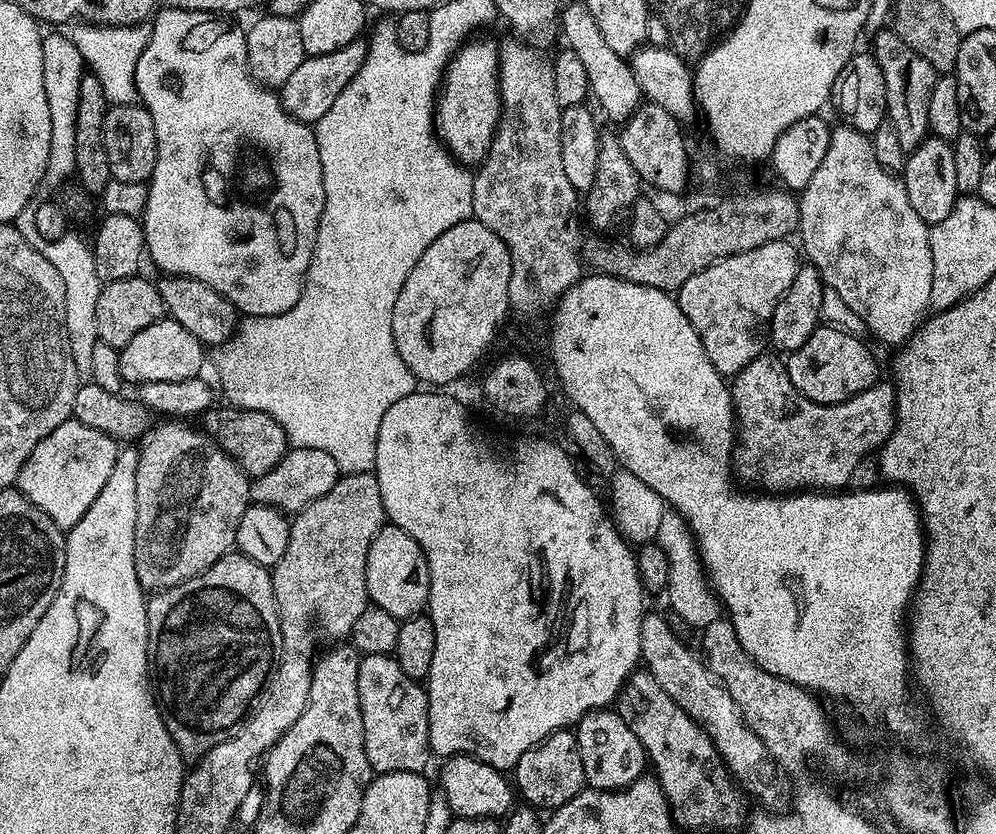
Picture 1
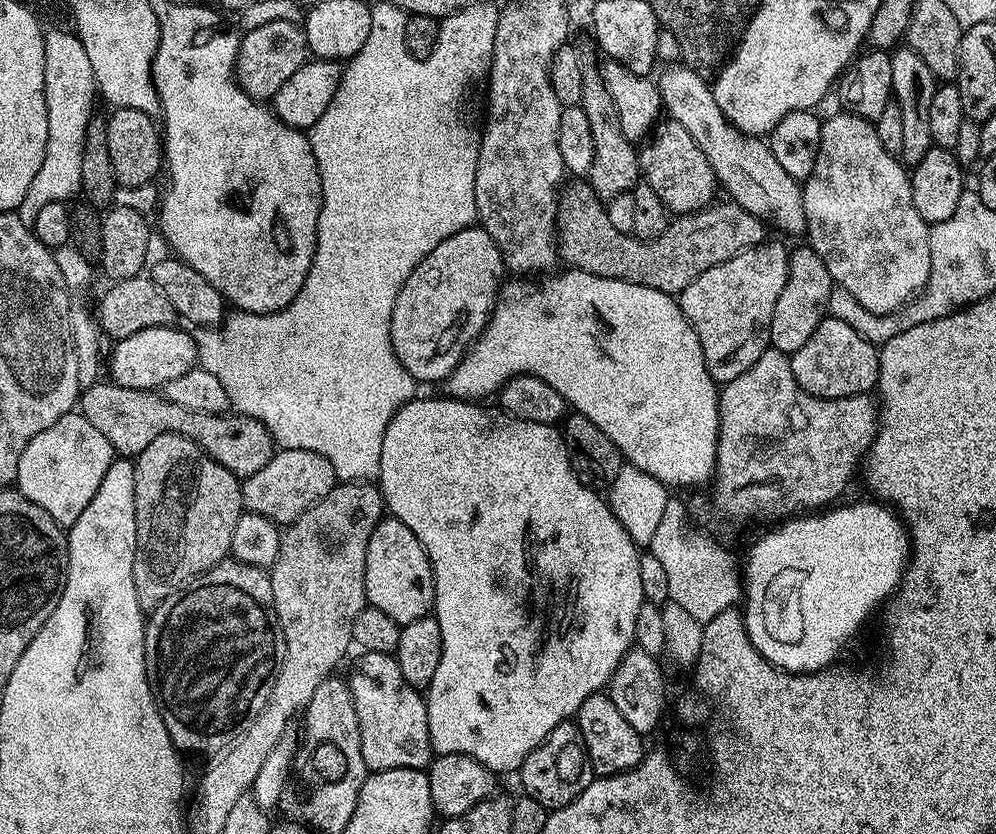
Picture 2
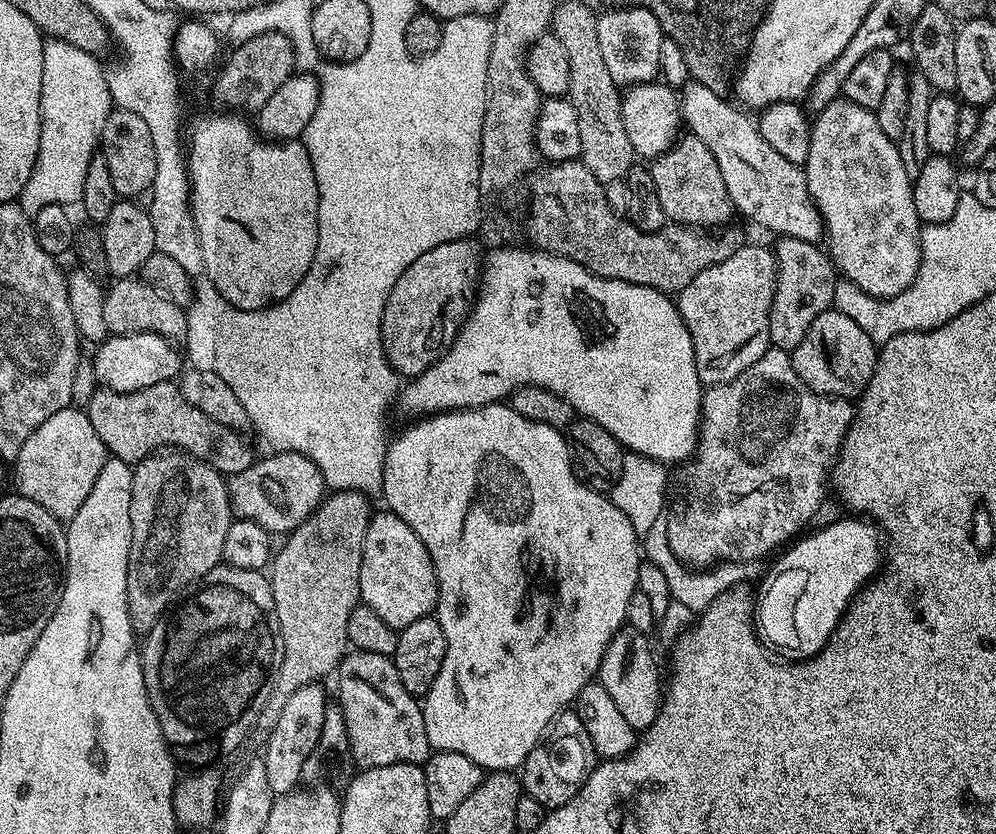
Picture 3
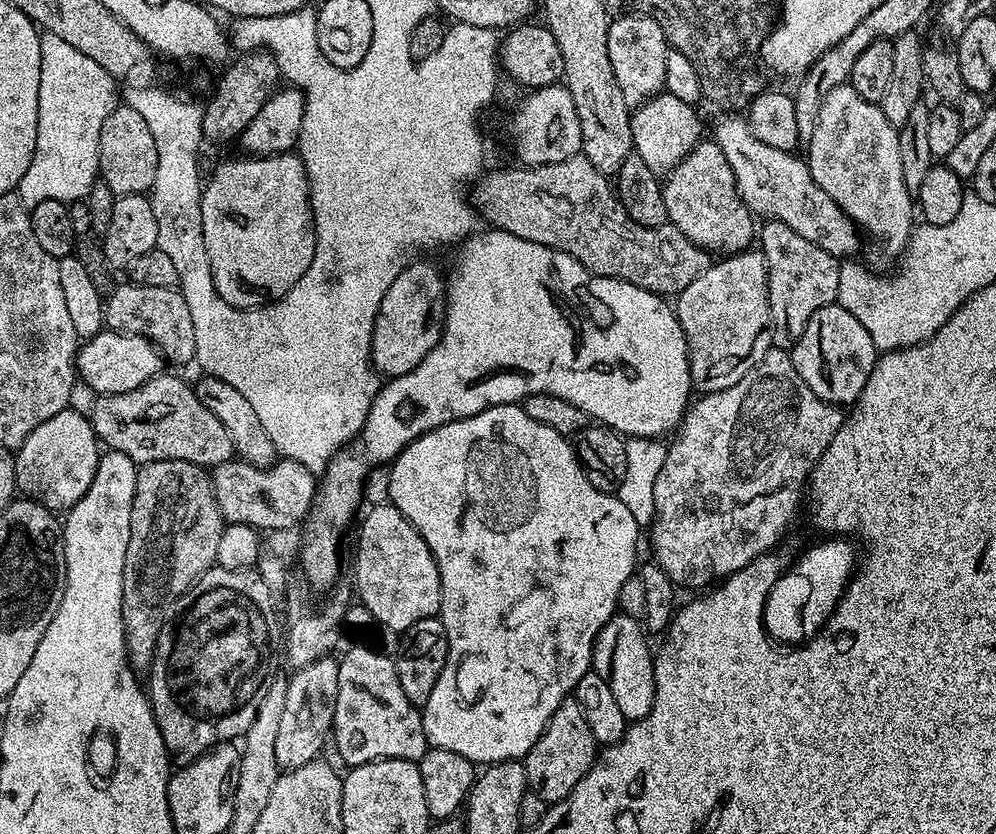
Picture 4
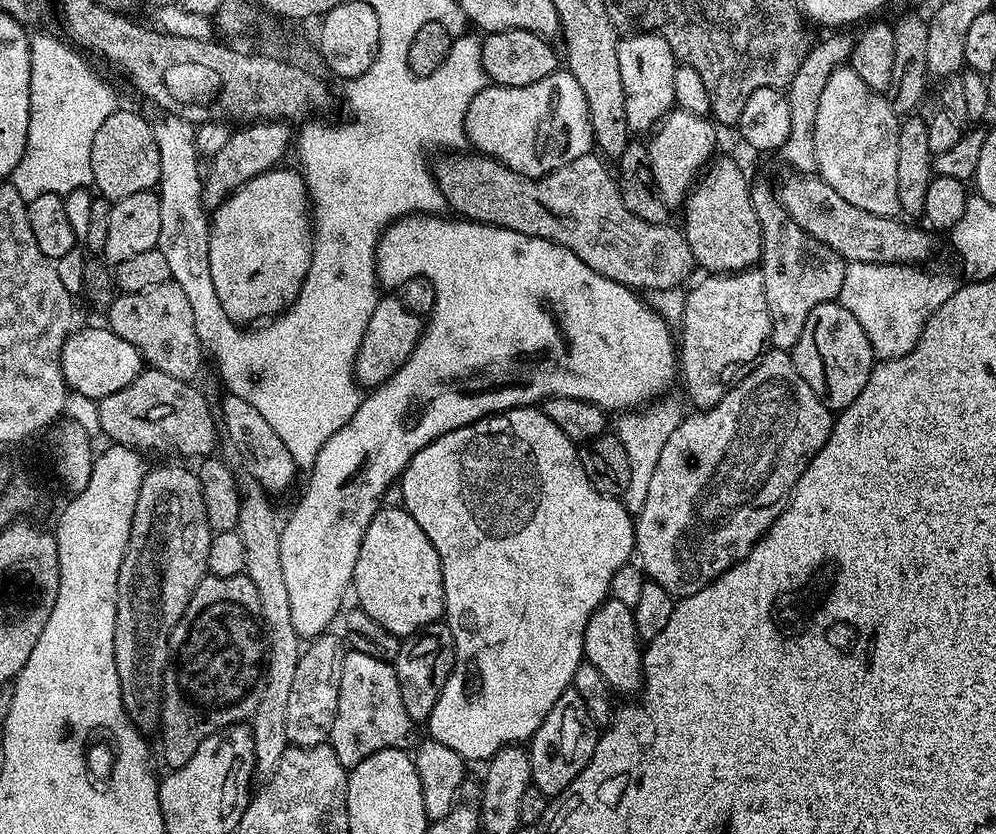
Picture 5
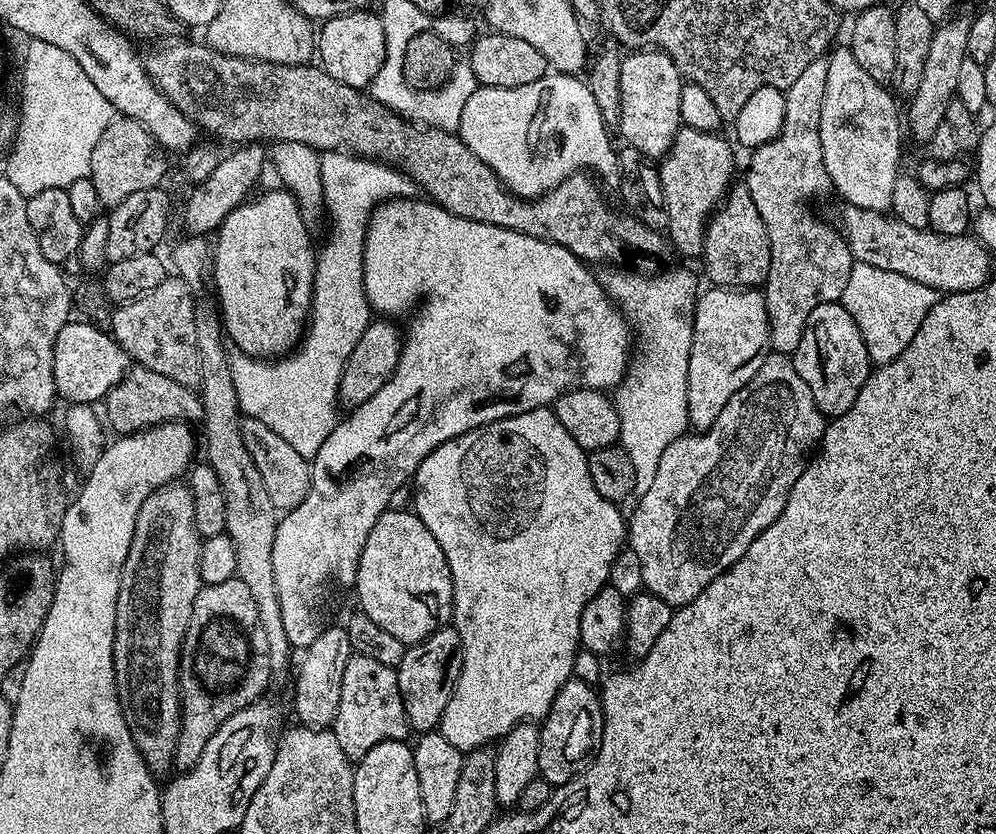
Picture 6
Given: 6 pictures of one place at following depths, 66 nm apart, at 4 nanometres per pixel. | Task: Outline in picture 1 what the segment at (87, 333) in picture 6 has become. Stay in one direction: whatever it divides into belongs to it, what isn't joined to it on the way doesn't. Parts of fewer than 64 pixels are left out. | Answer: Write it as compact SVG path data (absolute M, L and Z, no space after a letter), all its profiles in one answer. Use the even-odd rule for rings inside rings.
M165 318L154 322L154 326L146 326L146 330L138 330L126 346L119 349L120 376L129 380L133 386L139 386L146 382L182 382L186 378L200 376L200 367L204 364L205 345L200 343L186 326L178 321Z

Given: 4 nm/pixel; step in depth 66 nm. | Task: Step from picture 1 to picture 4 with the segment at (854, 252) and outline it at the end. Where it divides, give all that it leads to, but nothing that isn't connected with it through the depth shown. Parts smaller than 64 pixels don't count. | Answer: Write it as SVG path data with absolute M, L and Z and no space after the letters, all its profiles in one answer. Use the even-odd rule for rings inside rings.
M851 83L843 84L842 86L834 86L834 90L830 90L830 94L826 94L826 98L822 102L822 110L818 113L818 126L814 126L814 134L806 142L808 154L806 153L806 161L810 174L813 176L814 182L822 188L853 221L856 227L865 232L868 231L874 239L880 242L880 252L884 256L896 256L905 251L908 247L908 239L914 227L912 220L912 212L914 216L914 200L906 190L906 182L902 178L902 150L898 150L899 131L894 126L890 126L890 122L886 122L886 114L882 114L879 104L871 104L866 98L862 98L862 94L858 94L858 90L854 90Z

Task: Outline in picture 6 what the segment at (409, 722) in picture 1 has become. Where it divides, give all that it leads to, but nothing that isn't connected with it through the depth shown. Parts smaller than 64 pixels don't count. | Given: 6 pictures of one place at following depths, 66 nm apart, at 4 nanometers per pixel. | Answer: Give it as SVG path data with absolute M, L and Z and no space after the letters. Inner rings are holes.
M353 656L342 670L336 716L330 731L338 746L349 758L359 758L383 740L404 740L410 726L396 691L396 674L389 665L374 662L374 658Z

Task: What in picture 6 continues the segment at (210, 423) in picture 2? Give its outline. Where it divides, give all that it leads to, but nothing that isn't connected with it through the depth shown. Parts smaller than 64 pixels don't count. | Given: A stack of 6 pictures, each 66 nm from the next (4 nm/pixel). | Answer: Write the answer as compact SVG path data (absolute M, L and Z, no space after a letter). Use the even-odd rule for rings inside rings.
M139 366L129 367L124 376L108 391L108 395L102 401L102 407L107 427L109 424L110 427L117 428L117 433L120 434L135 432L154 424L163 424L165 420L196 422L203 414L200 397L193 389L174 382L174 378L154 374L154 370L146 370Z

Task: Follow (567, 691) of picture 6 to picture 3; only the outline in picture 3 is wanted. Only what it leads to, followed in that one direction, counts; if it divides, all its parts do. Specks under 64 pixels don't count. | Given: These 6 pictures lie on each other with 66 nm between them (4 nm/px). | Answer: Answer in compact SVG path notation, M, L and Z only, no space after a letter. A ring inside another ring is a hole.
M565 710L552 722L543 741L524 759L522 765L522 788L531 802L542 802L545 810L561 808L578 794L581 784L598 763L590 734L582 726L575 710Z

